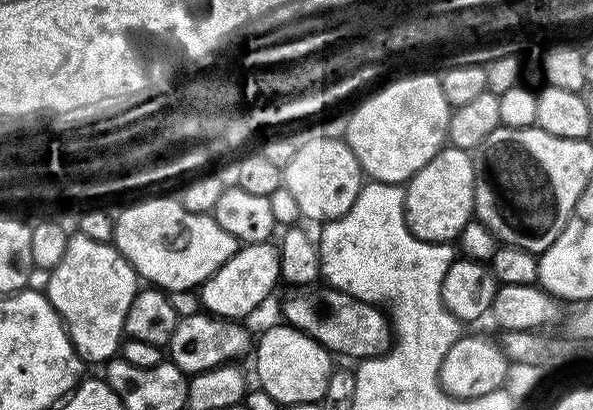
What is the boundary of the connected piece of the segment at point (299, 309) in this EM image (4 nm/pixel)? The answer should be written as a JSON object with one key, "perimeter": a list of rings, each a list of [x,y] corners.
{"perimeter":[[[327,284],[296,288],[288,293],[292,294],[284,298],[283,321],[294,329],[309,334],[333,355],[345,354],[348,358],[363,360],[379,358],[393,349],[394,330],[390,325],[389,315],[379,305],[358,300],[346,292],[332,289]]]}

